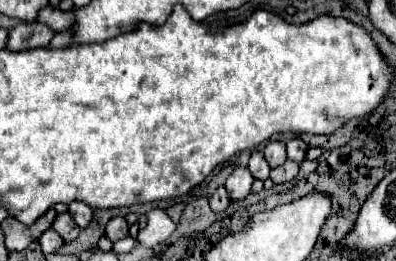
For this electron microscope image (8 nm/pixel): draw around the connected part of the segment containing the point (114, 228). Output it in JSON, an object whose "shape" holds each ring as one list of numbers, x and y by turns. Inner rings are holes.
{"shape":[[117,216,117,218,111,218,109,224,107,224,107,230,105,230,105,236,111,240,111,242,117,242,121,238,127,238,129,236,129,226,125,222,125,218]]}

